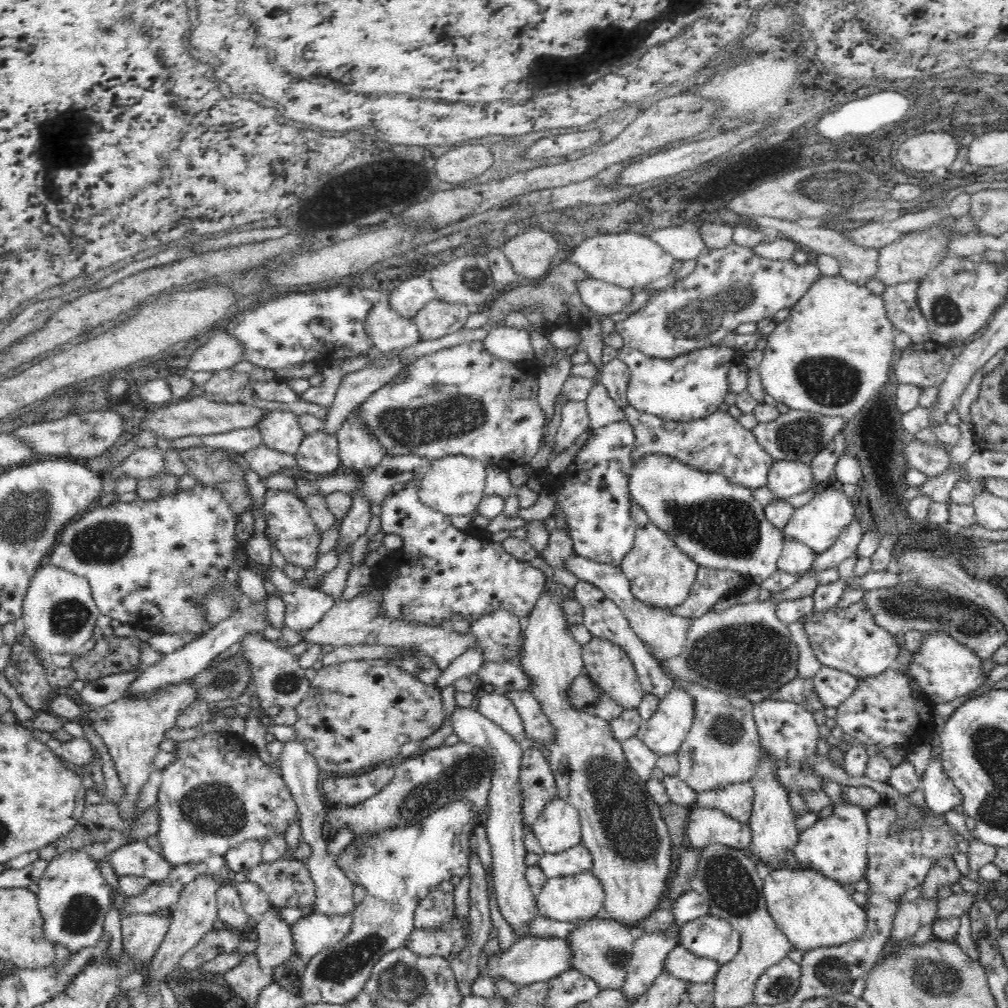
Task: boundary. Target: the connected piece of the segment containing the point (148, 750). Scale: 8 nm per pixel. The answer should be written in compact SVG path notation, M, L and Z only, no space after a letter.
M186 679L158 689L147 697L128 697L123 694L118 700L90 712L87 721L108 747L120 781L124 783L124 796L118 804L118 810L126 824L132 820L133 825L133 822L140 818L140 815L136 814L139 793L150 773L155 770L152 761L162 752L159 745L166 740L166 732L176 727L178 716L197 699L196 694L198 689L192 685L190 679Z

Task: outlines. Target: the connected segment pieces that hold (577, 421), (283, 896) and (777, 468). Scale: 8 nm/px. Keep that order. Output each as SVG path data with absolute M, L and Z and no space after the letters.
M567 402L562 408L561 422L555 435L555 446L564 451L570 447L582 432L589 428L589 414L586 402Z
M291 855L270 864L260 863L252 867L246 878L259 884L274 906L302 907L310 912L315 908L314 880L308 867Z
M800 460L775 462L767 476L767 487L783 499L802 494L812 487L812 467Z

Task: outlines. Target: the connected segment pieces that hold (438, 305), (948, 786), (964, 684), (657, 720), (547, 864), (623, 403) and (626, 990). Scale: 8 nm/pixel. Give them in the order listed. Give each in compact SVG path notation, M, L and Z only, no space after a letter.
M434 299L413 320L422 340L436 340L465 328L473 309L466 304L449 304L445 300Z
M932 755L930 765L927 766L921 780L921 788L925 801L934 813L944 814L962 804L961 791L950 781L944 773L941 757Z
M932 631L924 635L920 648L917 653L912 654L912 658L914 659L908 667L909 675L932 704L950 702L958 696L967 695L982 686L987 678L982 668L982 659L976 655L974 649L958 643L948 633Z
M672 689L660 702L658 711L646 722L642 722L636 738L642 740L658 757L676 754L694 726L695 707L690 693Z
M582 843L566 850L566 852L545 853L540 858L539 866L549 879L557 876L574 876L581 872L590 871L593 862L592 854Z
M618 357L603 364L601 382L607 388L612 400L622 409L629 405L627 400L628 380L630 380L630 369Z
M672 930L641 932L635 935L633 953L627 964L622 993L628 1001L645 995L663 971L668 952L678 945Z

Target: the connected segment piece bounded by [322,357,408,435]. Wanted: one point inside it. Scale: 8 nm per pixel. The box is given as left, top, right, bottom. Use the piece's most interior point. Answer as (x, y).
(356, 387)

